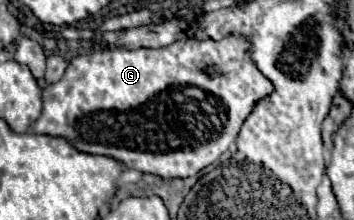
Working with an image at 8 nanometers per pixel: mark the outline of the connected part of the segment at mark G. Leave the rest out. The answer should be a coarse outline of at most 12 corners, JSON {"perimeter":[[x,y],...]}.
{"perimeter":[[248,43],[96,47],[34,133],[192,177],[272,93]]}

